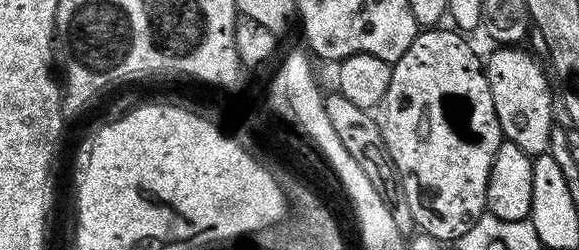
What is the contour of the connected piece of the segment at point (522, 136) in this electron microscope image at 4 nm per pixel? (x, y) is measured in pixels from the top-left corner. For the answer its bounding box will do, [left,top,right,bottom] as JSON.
[485,47,557,158]

